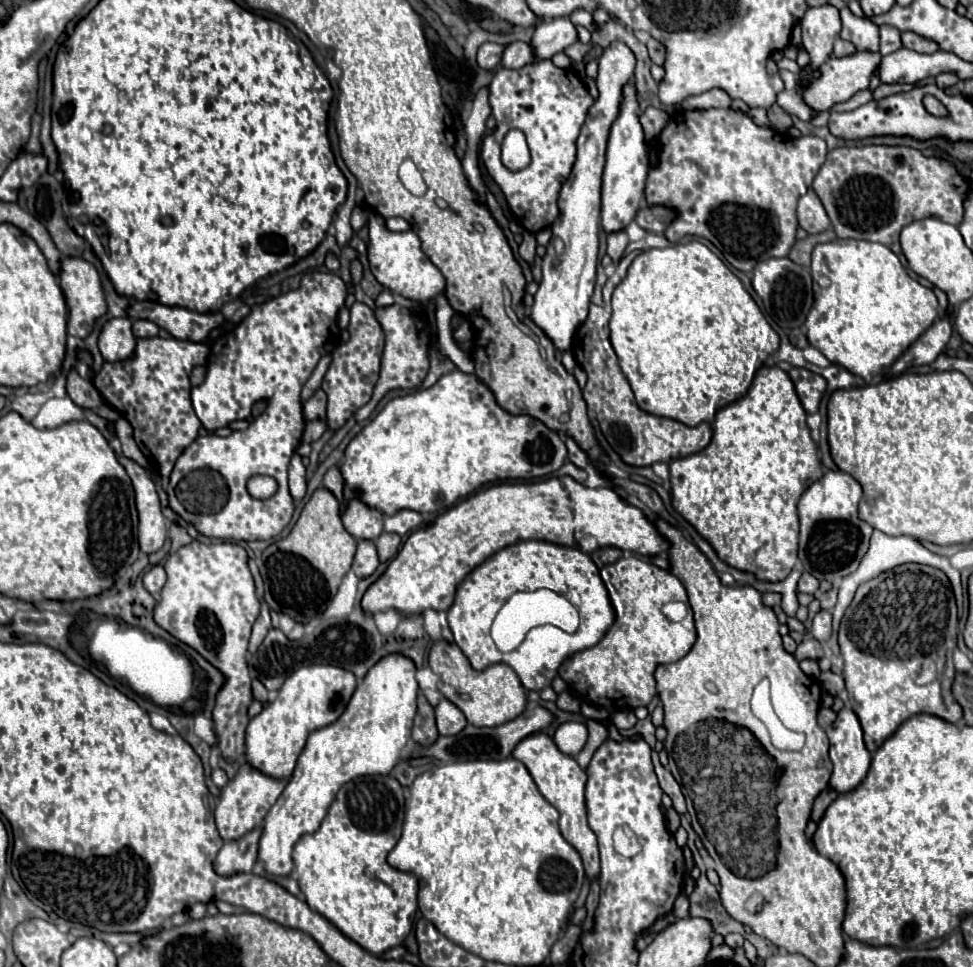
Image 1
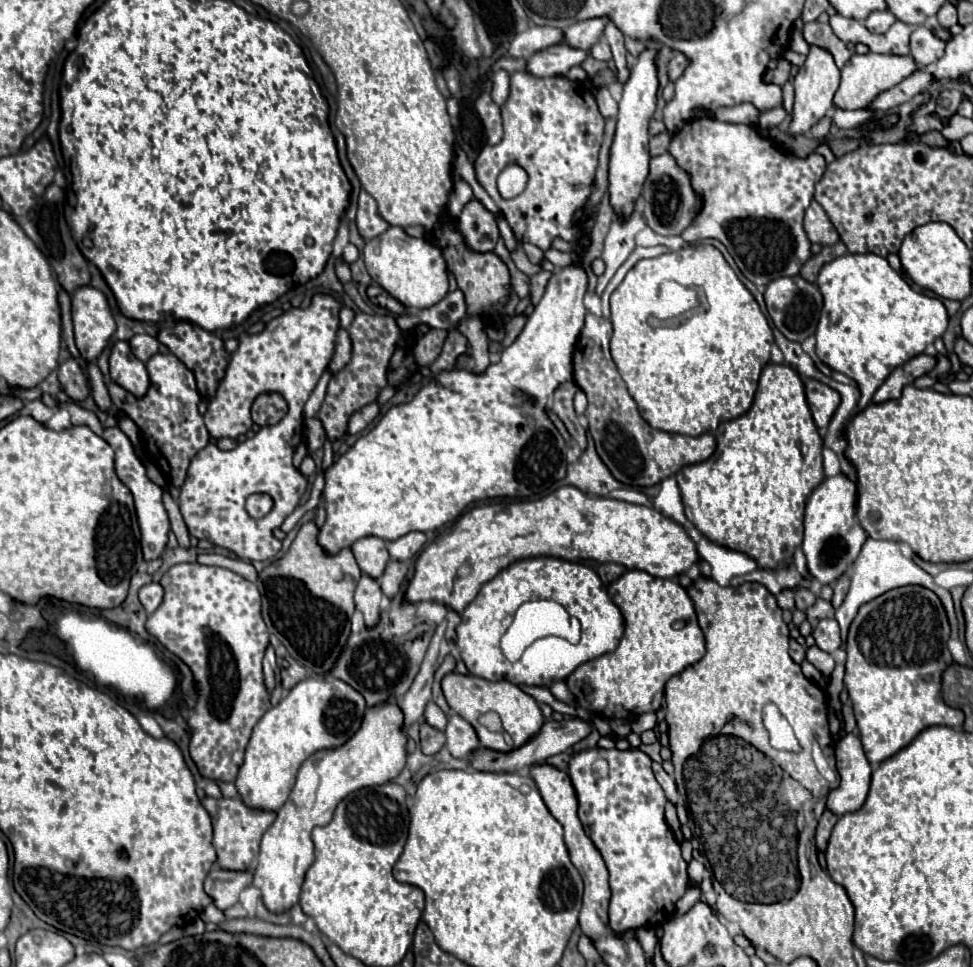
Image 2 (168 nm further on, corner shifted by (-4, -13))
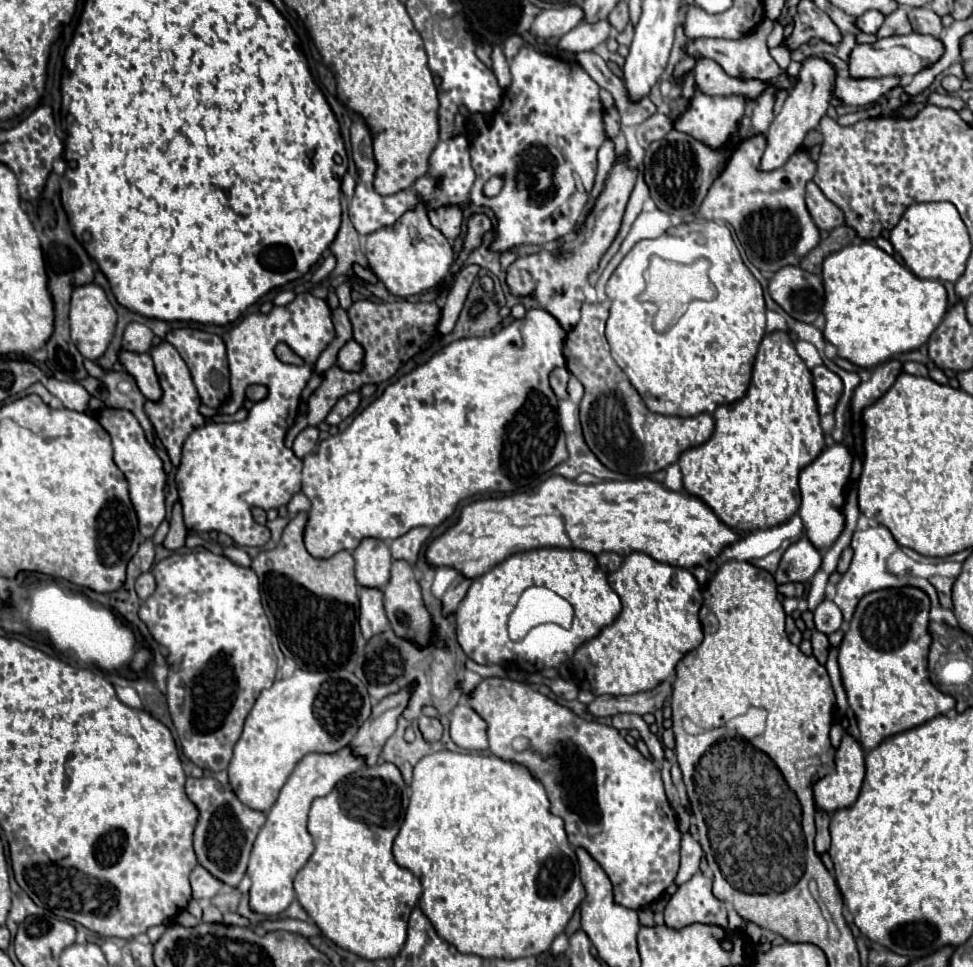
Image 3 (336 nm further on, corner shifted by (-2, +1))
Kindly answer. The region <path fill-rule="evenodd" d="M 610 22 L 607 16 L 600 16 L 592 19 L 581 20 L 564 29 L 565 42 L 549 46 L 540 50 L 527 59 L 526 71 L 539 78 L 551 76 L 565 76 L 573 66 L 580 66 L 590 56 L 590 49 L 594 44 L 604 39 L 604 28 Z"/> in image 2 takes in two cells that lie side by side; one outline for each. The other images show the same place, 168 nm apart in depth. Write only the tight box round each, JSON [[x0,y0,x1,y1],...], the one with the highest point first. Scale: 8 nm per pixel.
[[564,16,610,50],[526,42,590,78]]

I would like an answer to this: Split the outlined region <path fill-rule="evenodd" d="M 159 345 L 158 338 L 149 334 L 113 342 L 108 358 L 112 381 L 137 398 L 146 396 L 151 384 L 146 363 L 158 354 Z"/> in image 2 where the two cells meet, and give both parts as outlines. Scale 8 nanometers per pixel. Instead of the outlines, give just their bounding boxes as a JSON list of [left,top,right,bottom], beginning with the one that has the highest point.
[[128,334,160,363],[108,341,151,398]]

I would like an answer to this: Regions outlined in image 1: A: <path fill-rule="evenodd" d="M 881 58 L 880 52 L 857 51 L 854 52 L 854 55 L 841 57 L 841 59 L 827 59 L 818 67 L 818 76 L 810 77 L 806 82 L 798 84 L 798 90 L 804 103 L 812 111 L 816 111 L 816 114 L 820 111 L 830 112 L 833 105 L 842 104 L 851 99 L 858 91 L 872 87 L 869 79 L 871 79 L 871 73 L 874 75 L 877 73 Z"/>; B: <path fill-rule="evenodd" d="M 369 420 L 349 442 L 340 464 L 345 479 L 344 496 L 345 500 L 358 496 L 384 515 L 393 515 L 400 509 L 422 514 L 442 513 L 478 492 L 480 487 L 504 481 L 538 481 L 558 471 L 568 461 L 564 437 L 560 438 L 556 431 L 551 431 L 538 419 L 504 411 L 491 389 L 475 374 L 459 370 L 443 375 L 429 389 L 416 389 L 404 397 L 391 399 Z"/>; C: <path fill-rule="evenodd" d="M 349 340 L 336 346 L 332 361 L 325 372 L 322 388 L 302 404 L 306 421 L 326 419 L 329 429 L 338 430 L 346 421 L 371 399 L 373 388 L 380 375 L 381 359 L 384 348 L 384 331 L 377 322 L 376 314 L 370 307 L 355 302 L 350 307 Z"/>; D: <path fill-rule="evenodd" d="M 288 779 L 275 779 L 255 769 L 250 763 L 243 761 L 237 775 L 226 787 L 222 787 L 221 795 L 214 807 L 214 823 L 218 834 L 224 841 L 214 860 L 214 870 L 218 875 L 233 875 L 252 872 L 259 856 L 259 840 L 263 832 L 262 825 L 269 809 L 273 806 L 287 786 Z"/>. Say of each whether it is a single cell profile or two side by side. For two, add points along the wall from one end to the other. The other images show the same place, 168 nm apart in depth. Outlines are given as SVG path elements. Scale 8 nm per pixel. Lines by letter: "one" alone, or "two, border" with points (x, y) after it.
A: one
B: one
C: two, border (321, 388), (326, 394), (326, 418)
D: two, border (261, 826), (255, 826), (242, 837), (233, 841), (224, 842)

